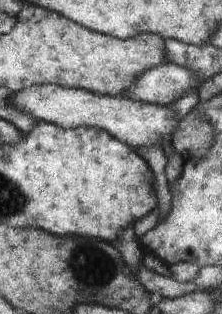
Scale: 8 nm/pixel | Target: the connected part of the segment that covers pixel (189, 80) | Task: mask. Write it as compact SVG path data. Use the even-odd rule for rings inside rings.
M170 62L145 71L124 96L149 104L169 106L190 90L199 93L198 89L205 81L204 78L197 78L187 67Z

